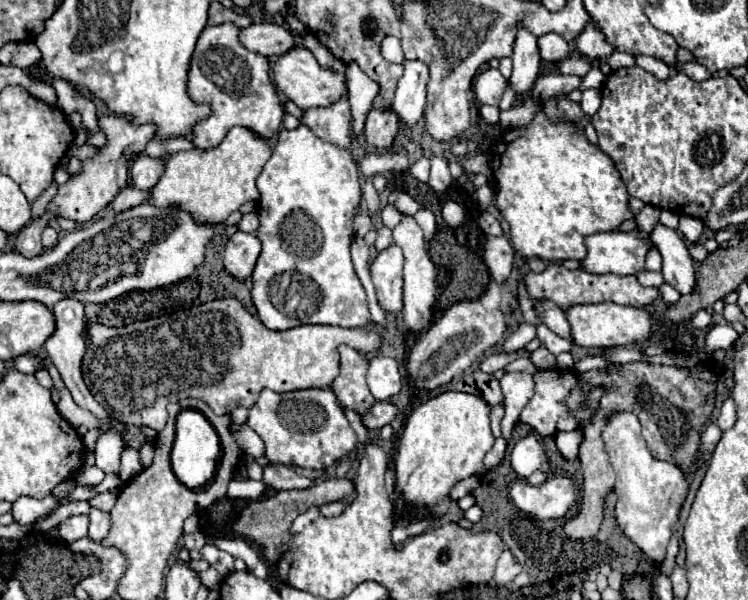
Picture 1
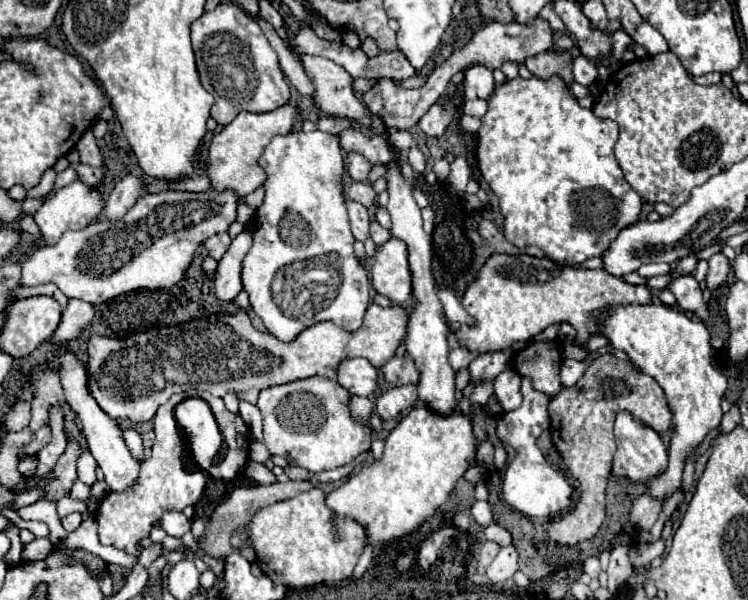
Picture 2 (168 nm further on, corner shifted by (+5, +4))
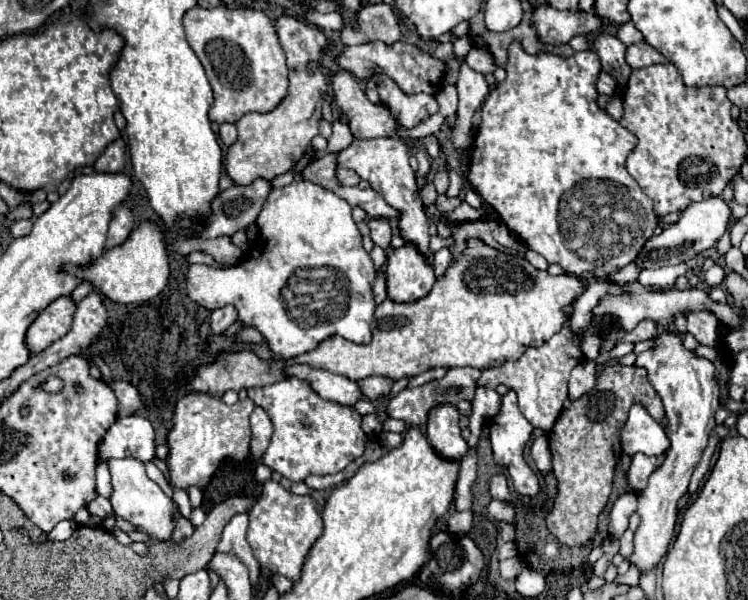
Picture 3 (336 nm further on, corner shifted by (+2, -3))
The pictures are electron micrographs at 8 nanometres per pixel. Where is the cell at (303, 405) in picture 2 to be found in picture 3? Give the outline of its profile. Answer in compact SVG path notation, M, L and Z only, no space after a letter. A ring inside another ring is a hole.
M288 377L266 387L248 389L248 397L262 407L274 423L274 433L262 455L262 463L282 477L288 477L292 483L304 481L308 475L338 473L348 463L362 457L366 433L360 427L360 413L354 407L322 399L306 381Z

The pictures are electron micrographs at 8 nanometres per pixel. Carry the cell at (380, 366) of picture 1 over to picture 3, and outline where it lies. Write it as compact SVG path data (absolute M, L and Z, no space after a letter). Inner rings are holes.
M294 363L284 371L284 375L308 381L310 387L314 387L314 391L318 395L322 395L322 399L330 399L330 401L340 403L340 405L352 407L362 397L356 381L346 379L342 375L334 375L334 373L324 371L324 369L314 369L310 365Z

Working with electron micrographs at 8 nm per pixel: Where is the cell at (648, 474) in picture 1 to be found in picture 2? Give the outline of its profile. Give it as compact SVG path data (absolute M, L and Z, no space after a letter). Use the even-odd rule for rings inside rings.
M619 412L615 420L615 442L617 452L613 458L613 474L619 478L627 478L635 484L647 486L651 478L663 474L667 470L667 450L663 446L663 440L657 432L651 428L641 428L633 422L629 412Z

